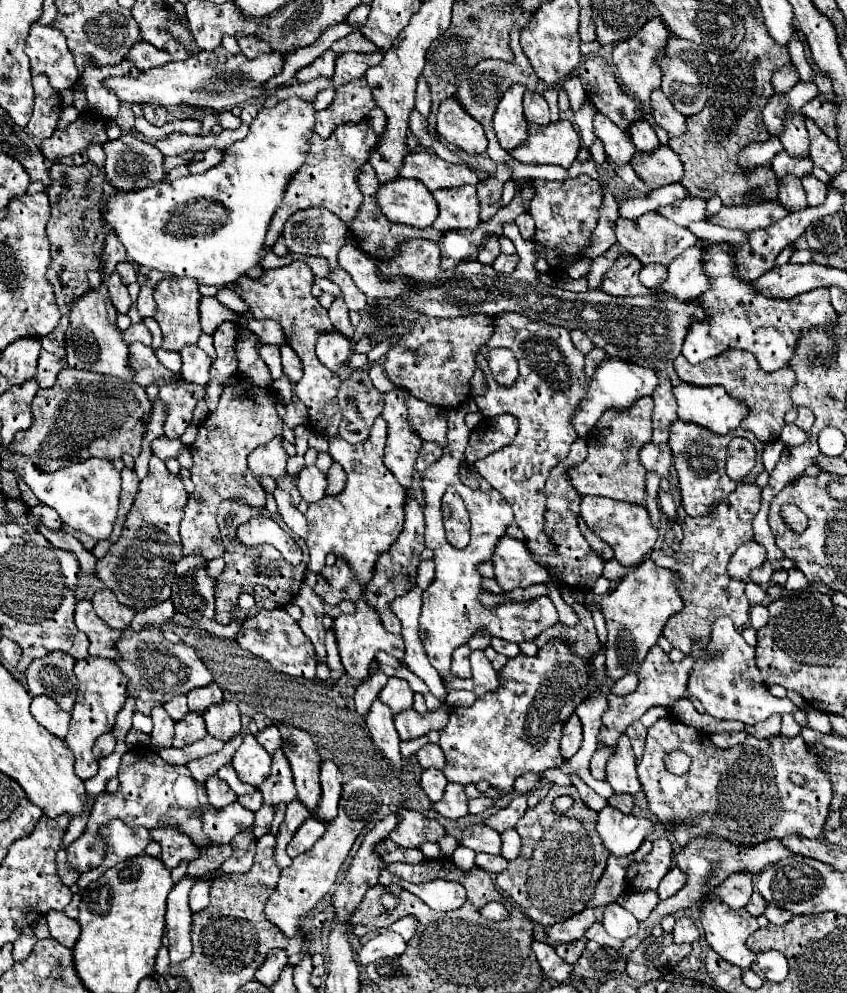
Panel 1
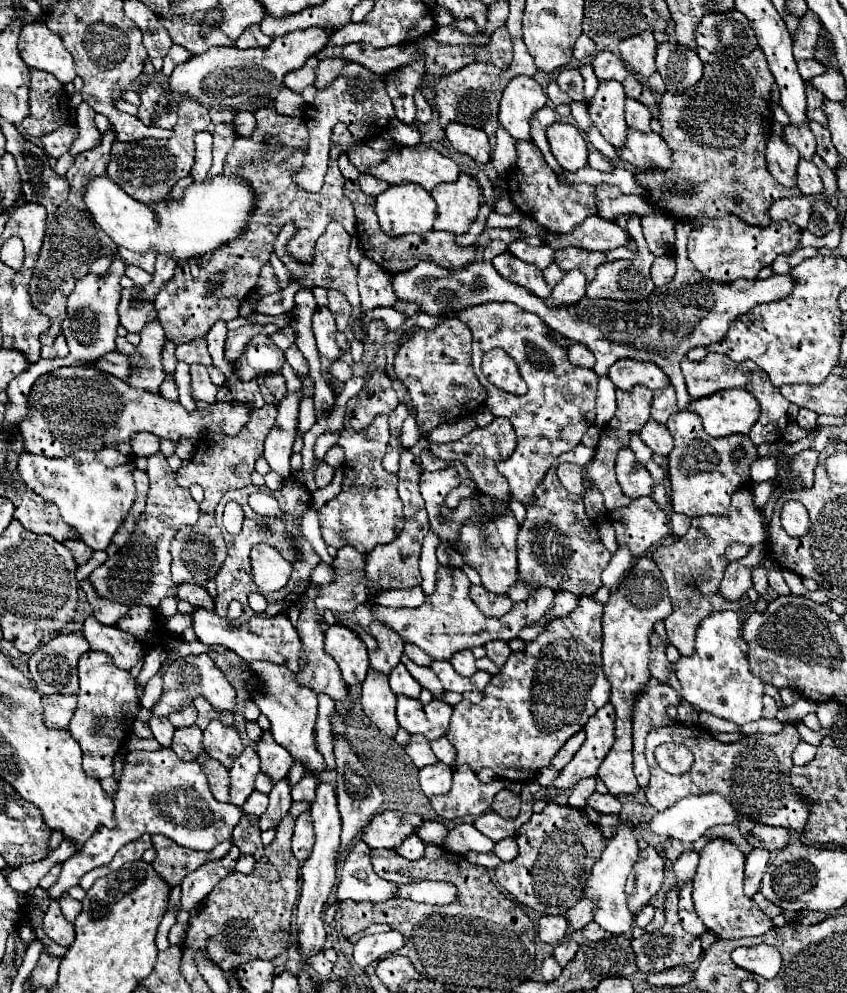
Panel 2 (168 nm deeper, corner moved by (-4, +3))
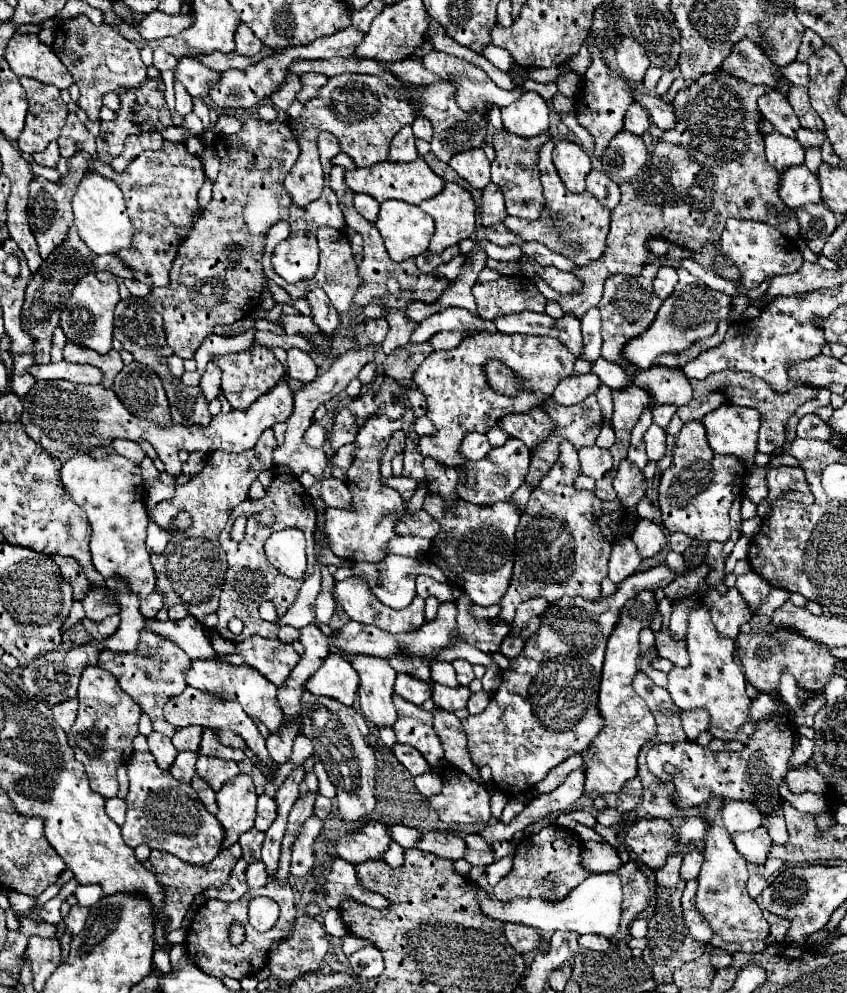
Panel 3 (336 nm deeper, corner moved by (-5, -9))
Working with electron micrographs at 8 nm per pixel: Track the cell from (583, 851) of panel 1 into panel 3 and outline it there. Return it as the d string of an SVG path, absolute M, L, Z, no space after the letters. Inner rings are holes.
M546 826L538 834L524 838L514 852L514 868L494 886L494 896L502 902L512 898L544 898L546 902L560 902L580 882L588 878L588 870L580 862L580 836L562 826Z

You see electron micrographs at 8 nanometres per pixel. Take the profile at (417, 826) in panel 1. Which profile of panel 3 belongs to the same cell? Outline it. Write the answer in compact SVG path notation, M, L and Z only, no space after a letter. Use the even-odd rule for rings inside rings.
M368 822L362 830L340 836L336 840L334 854L352 864L360 864L366 862L368 858L382 858L390 844L392 844L390 826L382 822Z

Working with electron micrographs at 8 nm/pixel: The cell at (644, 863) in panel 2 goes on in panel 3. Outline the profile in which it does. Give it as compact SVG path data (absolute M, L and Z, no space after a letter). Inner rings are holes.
M630 860L620 870L622 884L624 884L624 908L622 908L622 928L616 934L616 940L628 938L628 928L636 916L648 908L650 902L650 884L646 874L640 870L638 862Z

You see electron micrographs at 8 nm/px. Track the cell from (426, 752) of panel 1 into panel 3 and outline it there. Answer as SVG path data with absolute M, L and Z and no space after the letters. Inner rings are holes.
M394 744L394 746L392 746L392 752L394 752L396 758L408 768L408 772L410 772L412 776L420 776L420 774L432 770L432 768L428 766L428 762L424 762L424 756L422 756L416 748L412 748L412 746Z

